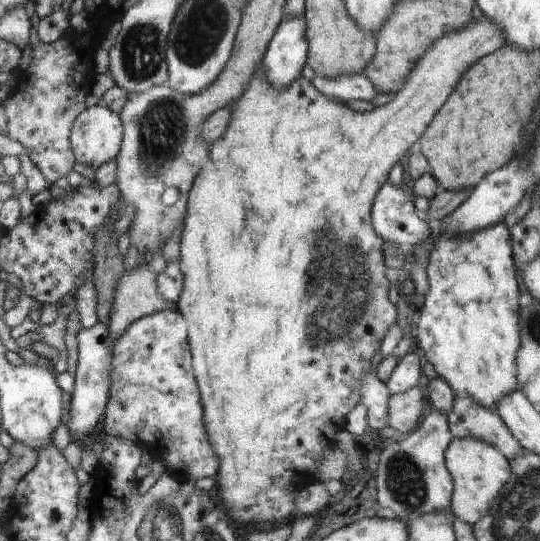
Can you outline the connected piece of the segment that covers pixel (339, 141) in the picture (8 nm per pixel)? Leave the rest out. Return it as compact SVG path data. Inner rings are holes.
M483 16L478 22L471 23L464 26L462 30L448 32L440 40L436 40L426 50L426 54L416 62L416 66L412 68L410 76L404 82L404 88L394 94L394 98L384 106L377 106L366 112L354 111L346 104L337 104L329 100L320 94L312 86L312 81L306 80L303 75L298 76L288 88L278 92L268 84L266 70L260 63L246 92L232 104L234 110L232 110L232 120L228 130L220 140L216 140L210 146L210 154L206 158L208 164L204 162L198 176L194 178L194 186L188 198L186 220L184 220L184 236L179 248L184 288L176 308L188 322L188 342L190 342L189 347L193 358L192 368L200 390L202 408L204 408L204 428L206 428L210 446L220 458L213 493L221 499L228 510L229 518L234 522L260 524L284 519L294 520L296 516L294 498L302 492L302 488L306 488L307 484L319 482L315 479L314 472L320 464L322 465L323 449L337 446L334 436L345 430L346 415L360 400L360 378L372 368L372 358L381 348L382 339L386 336L388 328L401 316L395 303L400 299L400 287L404 285L399 280L399 269L389 268L384 264L383 240L372 228L371 208L380 186L388 180L392 166L396 166L396 162L400 162L411 147L416 147L417 140L424 134L434 114L440 110L440 106L444 106L448 94L452 94L464 70L487 54L505 47L504 32L492 20ZM216 164L218 164L218 178L220 178L220 196L216 190ZM322 244L338 248L338 252L334 252L336 262L330 260L332 258L330 254L324 254L326 258L320 256Z

